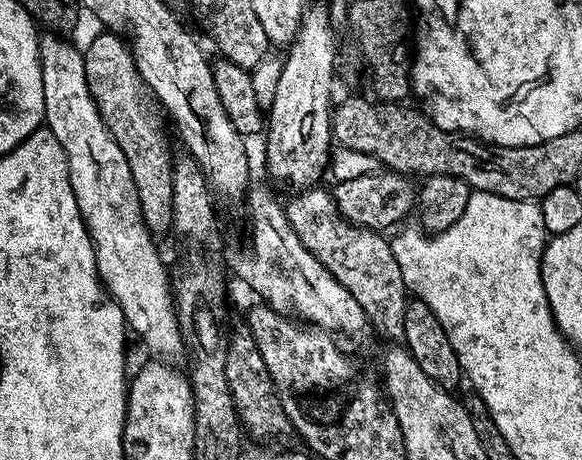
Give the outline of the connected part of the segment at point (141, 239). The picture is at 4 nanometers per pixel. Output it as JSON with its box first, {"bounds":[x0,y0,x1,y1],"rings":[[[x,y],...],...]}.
{"bounds":[39,33,183,361],"rings":[[[47,33],[39,40],[39,64],[43,78],[43,118],[46,130],[61,141],[61,149],[65,149],[65,157],[69,165],[69,181],[73,185],[73,193],[77,197],[77,209],[87,226],[91,244],[95,247],[95,264],[99,270],[100,284],[106,294],[123,311],[124,320],[130,330],[139,334],[139,339],[152,351],[152,356],[166,357],[171,361],[179,361],[183,355],[183,331],[179,328],[181,316],[176,310],[175,297],[172,294],[172,276],[159,256],[156,236],[145,225],[141,213],[141,201],[137,197],[137,185],[133,185],[133,173],[129,169],[129,161],[125,161],[125,153],[121,153],[121,145],[109,133],[105,121],[101,117],[95,97],[89,93],[89,81],[85,81],[85,61],[83,52],[77,46],[66,43],[66,38],[55,33]]]}

